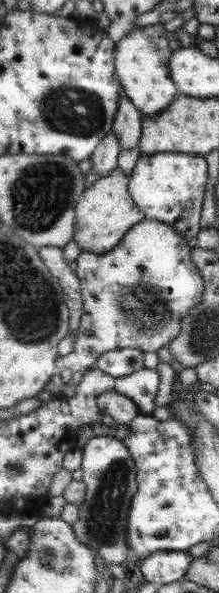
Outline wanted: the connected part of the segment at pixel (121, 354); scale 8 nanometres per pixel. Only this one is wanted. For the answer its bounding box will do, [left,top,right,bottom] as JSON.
[96,348,146,377]

